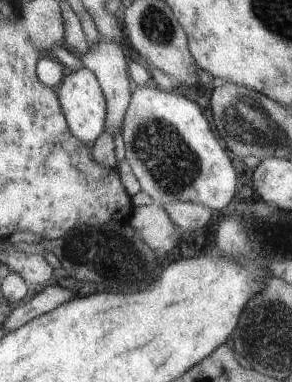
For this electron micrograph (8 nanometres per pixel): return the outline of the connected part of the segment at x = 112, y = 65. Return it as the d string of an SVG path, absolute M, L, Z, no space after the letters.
M98 34L97 42L88 47L88 50L79 58L83 66L95 74L99 85L102 87L103 97L106 99L106 120L103 122L103 130L112 136L121 131L123 116L131 95L130 82L128 82L128 74L126 74L126 60L121 48Z

